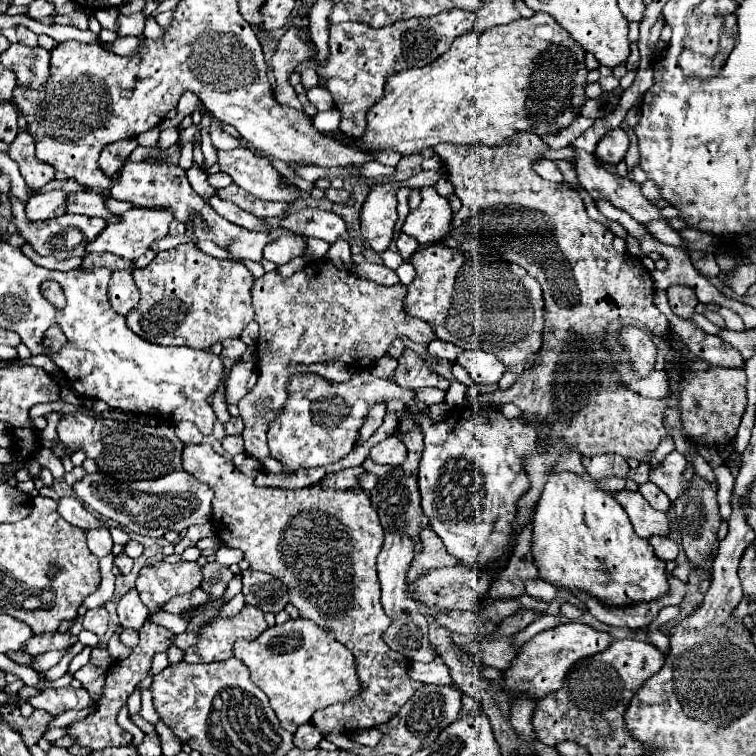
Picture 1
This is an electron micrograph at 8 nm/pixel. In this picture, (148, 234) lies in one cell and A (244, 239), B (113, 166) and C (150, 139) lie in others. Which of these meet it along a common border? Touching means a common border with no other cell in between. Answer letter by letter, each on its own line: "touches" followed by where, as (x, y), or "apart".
A: touches (155, 210)
B: apart
C: apart

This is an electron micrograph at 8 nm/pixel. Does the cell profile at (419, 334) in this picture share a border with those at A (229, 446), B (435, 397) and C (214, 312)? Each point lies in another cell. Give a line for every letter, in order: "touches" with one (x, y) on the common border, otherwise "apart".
A: touches (243, 443)
B: apart
C: touches (252, 300)

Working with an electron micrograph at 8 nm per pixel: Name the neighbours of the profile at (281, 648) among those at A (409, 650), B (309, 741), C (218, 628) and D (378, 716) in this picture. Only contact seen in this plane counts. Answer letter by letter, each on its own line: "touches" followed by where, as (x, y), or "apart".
A: apart
B: touches (300, 725)
C: touches (247, 640)
D: touches (351, 653)

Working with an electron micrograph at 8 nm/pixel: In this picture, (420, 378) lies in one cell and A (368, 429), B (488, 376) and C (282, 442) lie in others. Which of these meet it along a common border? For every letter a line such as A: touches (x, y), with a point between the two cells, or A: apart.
A: apart
B: apart
C: touches (401, 385)

